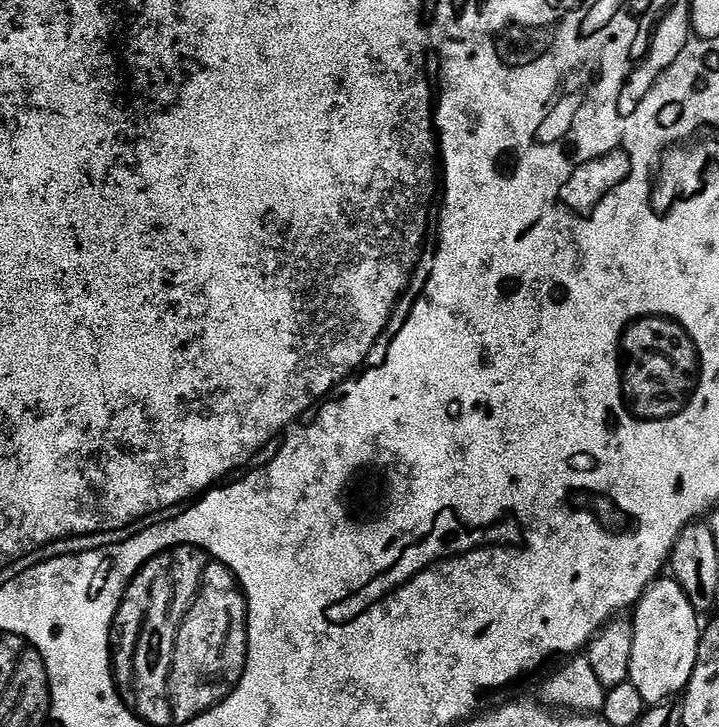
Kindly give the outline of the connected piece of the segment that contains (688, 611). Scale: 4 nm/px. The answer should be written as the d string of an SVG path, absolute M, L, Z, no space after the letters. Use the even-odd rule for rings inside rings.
M657 578L635 605L628 679L642 694L645 705L655 706L679 697L687 688L698 658L702 620L686 598L682 586L671 578ZM700 620L701 624L700 624ZM676 696L676 697L672 697Z

